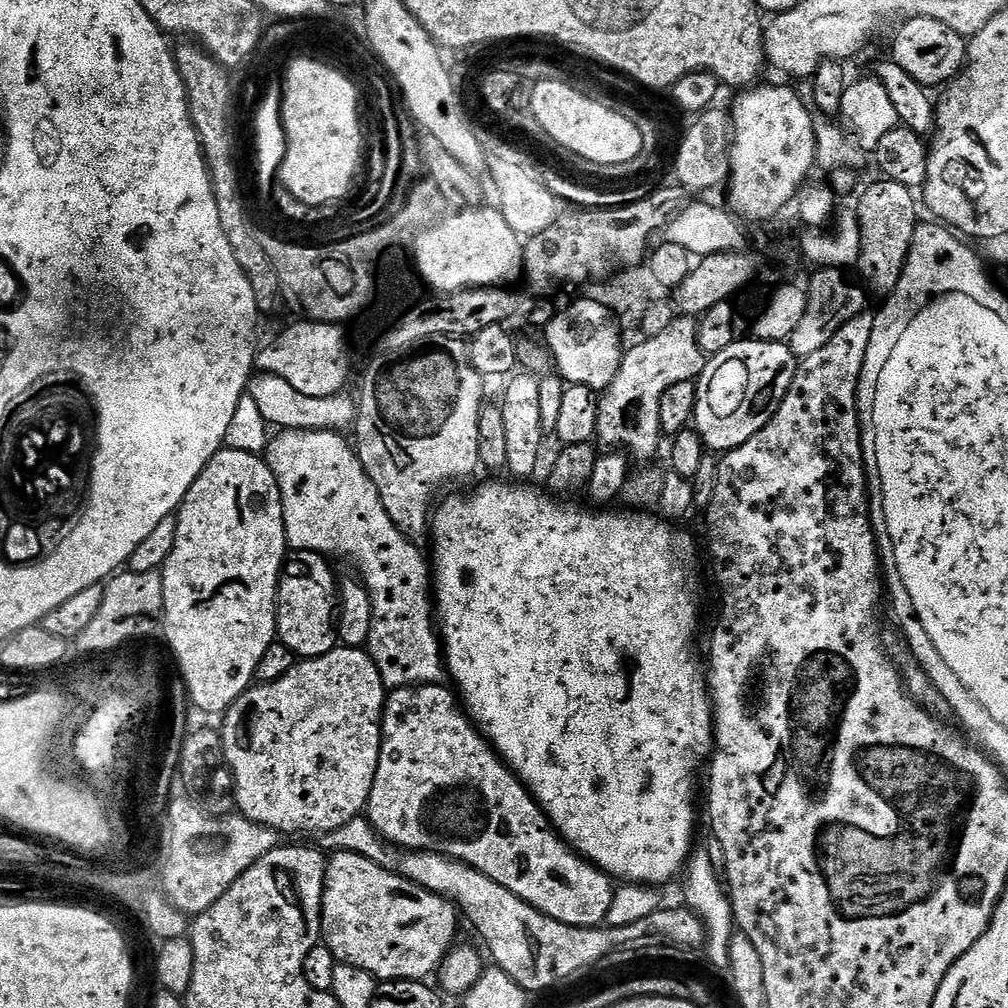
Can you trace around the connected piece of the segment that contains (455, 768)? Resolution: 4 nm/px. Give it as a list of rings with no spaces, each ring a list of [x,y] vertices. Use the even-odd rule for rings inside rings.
[[[417,684],[415,688],[394,688],[387,693],[384,701],[384,721],[380,724],[380,761],[374,778],[374,786],[370,790],[370,798],[366,809],[366,817],[376,829],[381,839],[389,844],[396,845],[403,850],[439,852],[452,860],[460,860],[468,864],[474,870],[481,872],[486,878],[493,879],[500,886],[517,895],[522,902],[529,903],[537,908],[542,914],[556,919],[560,923],[568,923],[574,927],[594,927],[603,925],[608,919],[610,902],[614,891],[612,877],[604,873],[601,868],[596,867],[583,856],[570,847],[553,829],[552,823],[548,821],[544,811],[537,804],[536,799],[528,793],[523,782],[508,769],[508,765],[500,759],[491,744],[484,739],[480,729],[468,719],[458,703],[451,687],[444,688],[439,684]]]

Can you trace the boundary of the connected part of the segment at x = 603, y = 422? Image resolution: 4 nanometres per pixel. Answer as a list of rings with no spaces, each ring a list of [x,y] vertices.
[[[677,315],[666,330],[653,337],[638,339],[632,349],[625,351],[614,380],[598,396],[598,422],[595,439],[612,450],[623,450],[633,461],[652,462],[656,447],[662,441],[658,422],[658,402],[670,386],[696,380],[704,369],[706,357],[698,346],[697,321],[690,316]]]

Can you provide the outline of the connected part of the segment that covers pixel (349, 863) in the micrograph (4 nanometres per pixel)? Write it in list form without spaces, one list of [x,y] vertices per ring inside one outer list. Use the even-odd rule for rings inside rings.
[[[336,852],[335,855],[327,861],[324,869],[324,893],[322,894],[322,910],[320,911],[320,935],[322,942],[334,954],[334,958],[341,964],[358,966],[358,970],[366,970],[371,976],[376,977],[380,982],[395,982],[398,980],[419,980],[427,981],[428,975],[435,973],[440,965],[444,962],[444,957],[452,951],[456,940],[456,927],[462,923],[458,915],[458,908],[451,900],[438,893],[429,892],[413,881],[399,876],[398,873],[391,873],[390,870],[383,869],[382,866],[376,865],[370,858],[359,856],[356,853]]]

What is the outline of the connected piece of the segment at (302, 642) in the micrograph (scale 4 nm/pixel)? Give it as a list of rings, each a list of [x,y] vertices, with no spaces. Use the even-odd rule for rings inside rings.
[[[316,552],[287,553],[280,567],[280,585],[276,588],[276,634],[300,658],[321,656],[338,644],[334,621],[338,616],[338,579],[325,557]]]

